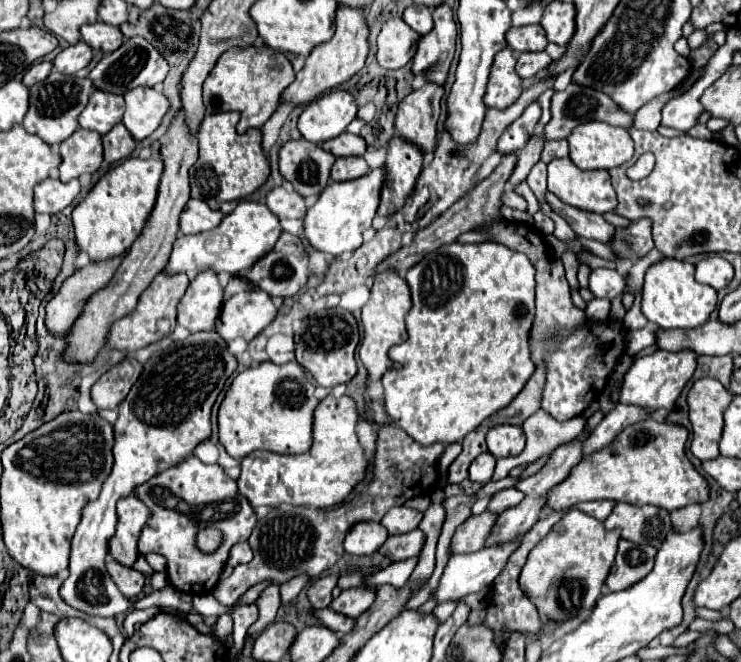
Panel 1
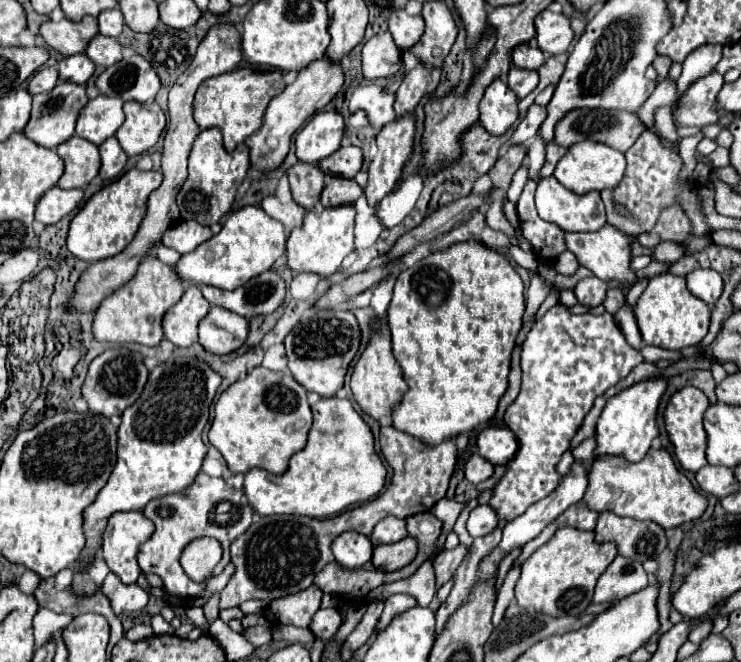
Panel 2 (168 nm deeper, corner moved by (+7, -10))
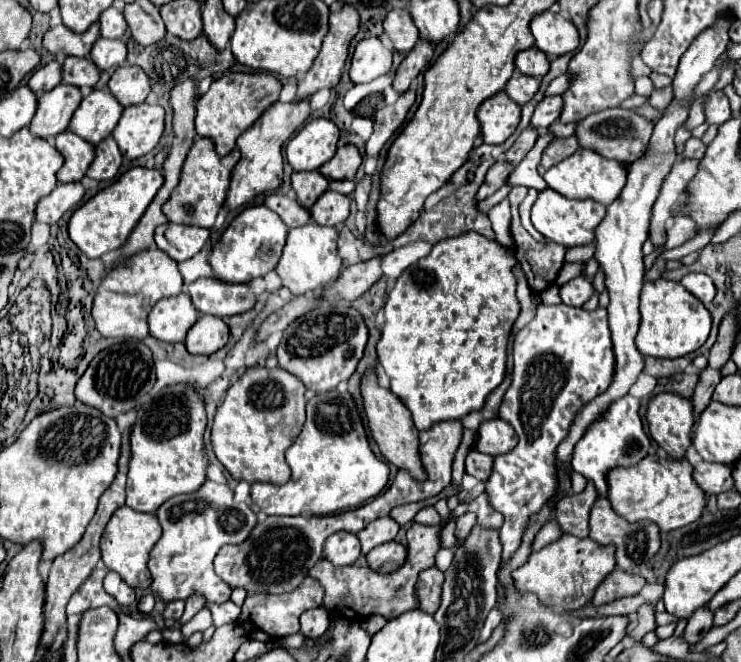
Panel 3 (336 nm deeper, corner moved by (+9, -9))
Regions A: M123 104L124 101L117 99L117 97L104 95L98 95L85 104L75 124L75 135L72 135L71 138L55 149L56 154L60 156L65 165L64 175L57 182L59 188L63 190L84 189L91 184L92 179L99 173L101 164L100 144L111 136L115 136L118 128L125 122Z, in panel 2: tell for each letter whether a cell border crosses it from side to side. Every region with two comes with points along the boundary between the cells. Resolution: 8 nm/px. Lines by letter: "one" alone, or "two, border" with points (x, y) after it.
A: two, border (75, 135), (83, 137), (99, 146)

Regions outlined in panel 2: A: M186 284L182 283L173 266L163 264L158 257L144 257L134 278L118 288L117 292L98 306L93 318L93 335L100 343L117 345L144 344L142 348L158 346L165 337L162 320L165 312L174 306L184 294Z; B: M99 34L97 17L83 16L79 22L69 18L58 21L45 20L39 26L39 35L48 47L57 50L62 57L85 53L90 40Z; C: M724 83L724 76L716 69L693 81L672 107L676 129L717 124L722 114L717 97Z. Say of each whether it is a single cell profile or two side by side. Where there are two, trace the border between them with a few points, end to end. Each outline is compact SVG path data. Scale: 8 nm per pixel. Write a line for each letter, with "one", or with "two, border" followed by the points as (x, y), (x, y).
A: one
B: one
C: one

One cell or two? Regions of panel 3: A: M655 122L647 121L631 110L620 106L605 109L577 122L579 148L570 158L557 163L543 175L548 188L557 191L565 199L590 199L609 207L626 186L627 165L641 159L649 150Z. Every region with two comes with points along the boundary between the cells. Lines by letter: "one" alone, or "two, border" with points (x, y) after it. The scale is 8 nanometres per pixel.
A: two, border (579, 148), (595, 150), (606, 158), (612, 158), (626, 165)

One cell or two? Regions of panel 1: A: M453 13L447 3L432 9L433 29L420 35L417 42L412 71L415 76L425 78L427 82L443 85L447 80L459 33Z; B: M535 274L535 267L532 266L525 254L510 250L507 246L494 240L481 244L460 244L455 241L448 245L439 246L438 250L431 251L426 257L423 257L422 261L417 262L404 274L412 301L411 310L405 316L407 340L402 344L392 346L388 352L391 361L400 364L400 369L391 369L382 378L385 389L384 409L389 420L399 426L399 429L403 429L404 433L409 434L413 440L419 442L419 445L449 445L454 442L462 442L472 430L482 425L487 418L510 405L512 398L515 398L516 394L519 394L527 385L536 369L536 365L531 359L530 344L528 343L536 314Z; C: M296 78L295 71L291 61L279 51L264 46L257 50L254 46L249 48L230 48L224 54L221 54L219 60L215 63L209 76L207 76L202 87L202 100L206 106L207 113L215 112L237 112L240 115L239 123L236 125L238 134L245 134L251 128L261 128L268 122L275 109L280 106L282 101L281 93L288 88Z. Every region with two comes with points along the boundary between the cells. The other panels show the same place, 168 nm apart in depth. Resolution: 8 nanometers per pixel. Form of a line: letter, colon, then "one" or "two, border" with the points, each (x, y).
A: one
B: one
C: one

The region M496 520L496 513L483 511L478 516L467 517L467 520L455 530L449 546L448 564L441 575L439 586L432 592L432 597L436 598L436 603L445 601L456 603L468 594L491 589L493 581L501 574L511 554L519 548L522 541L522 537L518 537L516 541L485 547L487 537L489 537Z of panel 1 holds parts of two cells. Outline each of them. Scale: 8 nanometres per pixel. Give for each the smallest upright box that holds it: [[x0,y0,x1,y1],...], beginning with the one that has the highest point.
[[449,511,497,555],[432,537,522,603]]

